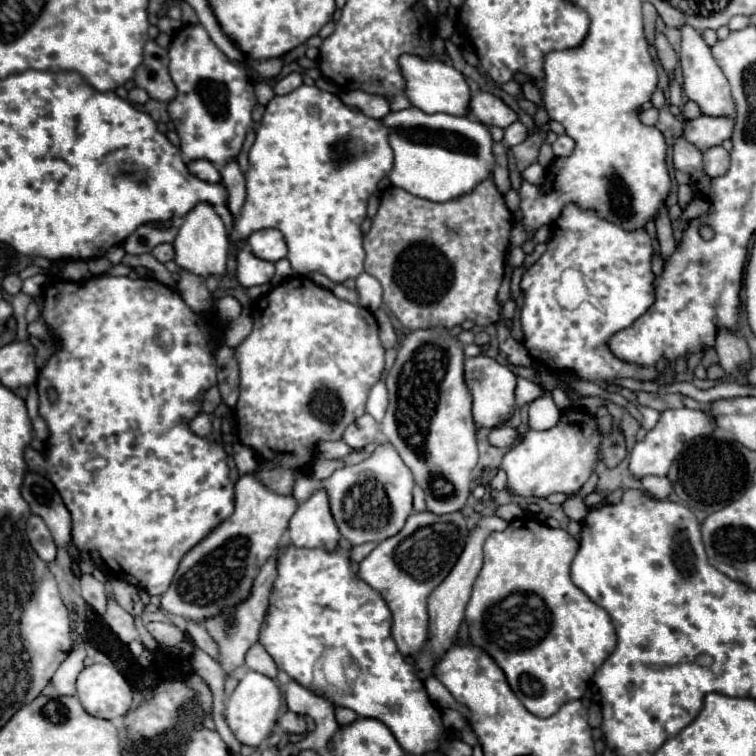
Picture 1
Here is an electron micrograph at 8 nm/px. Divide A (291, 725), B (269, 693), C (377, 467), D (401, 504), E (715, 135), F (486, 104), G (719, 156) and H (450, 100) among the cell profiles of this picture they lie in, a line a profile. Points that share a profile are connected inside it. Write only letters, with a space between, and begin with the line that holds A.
A
B
C D
E
F
G
H

